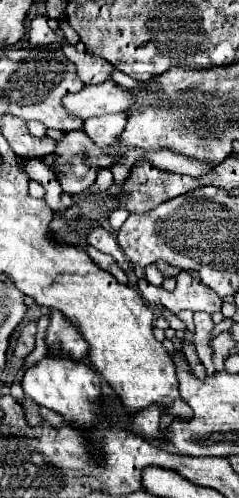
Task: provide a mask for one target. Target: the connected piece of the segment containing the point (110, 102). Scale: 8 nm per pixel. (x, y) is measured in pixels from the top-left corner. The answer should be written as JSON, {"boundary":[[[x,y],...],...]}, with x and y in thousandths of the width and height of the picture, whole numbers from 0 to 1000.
{"boundary":[[[473,159],[439,163],[423,171],[364,171],[347,183],[280,191],[264,199],[264,211],[305,227],[331,231],[347,243],[397,231],[439,227],[498,227],[540,223],[540,215],[565,207],[565,191],[490,171]]]}

